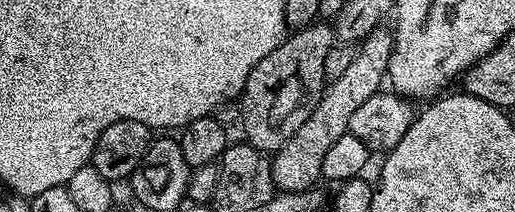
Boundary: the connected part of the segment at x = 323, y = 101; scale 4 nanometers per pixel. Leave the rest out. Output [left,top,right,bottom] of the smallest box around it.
[273,25,394,192]

